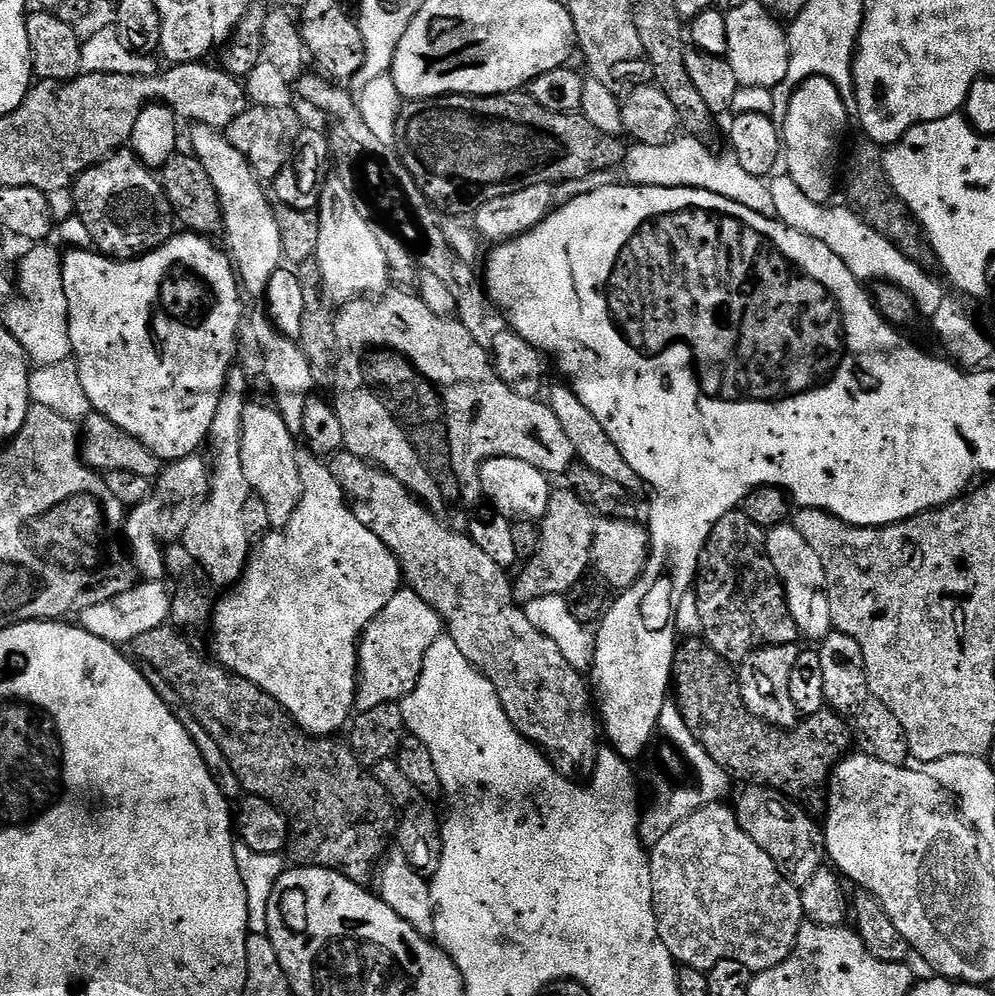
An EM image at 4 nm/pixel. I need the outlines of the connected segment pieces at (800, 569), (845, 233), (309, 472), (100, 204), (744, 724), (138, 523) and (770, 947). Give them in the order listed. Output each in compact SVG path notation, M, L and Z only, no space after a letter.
M789 522L777 528L767 529L768 553L774 570L778 570L788 596L790 614L800 628L801 637L821 642L834 631L832 622L832 597L829 592L828 575L822 566L822 558L814 554L814 546L802 534L798 534L795 523Z
M786 174L773 175L768 189L774 198L775 219L830 246L830 250L834 250L834 254L838 254L838 258L846 262L846 270L850 270L850 274L854 274L856 280L883 282L902 289L912 299L917 313L921 317L924 315L924 318L931 318L941 308L946 295L945 285L943 283L940 285L928 273L929 269L925 265L915 264L906 254L902 254L902 250L898 250L898 246L890 242L890 238L886 238L877 228L871 228L859 211L832 208L831 203L819 204L806 198L806 194L802 194L802 190L798 190L798 185Z
M311 454L301 455L300 476L304 480L304 493L294 510L294 514L288 519L286 527L283 530L269 531L261 539L265 540L257 548L255 545L251 549L248 565L244 568L244 574L236 581L234 590L232 590L236 592L222 597L221 600L219 597L215 601L210 621L213 652L211 652L211 655L216 663L223 668L227 668L229 672L246 678L250 682L254 682L254 686L266 690L266 694L270 694L270 698L274 698L279 702L287 710L289 716L296 721L296 725L304 732L307 732L309 736L328 738L333 734L339 733L336 731L344 723L345 727L353 715L356 708L356 677L358 675L360 638L368 628L368 624L384 609L386 602L390 602L390 598L394 598L394 594L401 591L402 573L400 563L396 560L395 554L386 546L386 542L382 542L382 538L378 538L378 534L374 534L374 530L366 530L366 526L362 526L362 522L358 522L358 518L352 512L352 505L348 497L338 486L331 467L327 463L321 462Z
M125 146L94 167L87 168L70 191L76 203L76 216L84 223L84 228L92 239L91 247L100 255L109 256L111 260L136 260L139 256L160 248L174 235L172 207L166 198L164 187L160 185L157 173L147 168L131 147Z
M688 638L683 641L676 649L676 662L672 666L672 679L674 681L674 701L677 707L680 708L681 714L685 718L685 722L688 723L689 730L693 732L694 738L709 752L710 756L714 758L714 762L718 763L731 774L737 780L745 780L743 783L748 786L755 786L758 788L773 788L776 792L782 792L789 800L794 800L799 802L801 805L807 806L809 809L825 807L824 804L824 795L829 795L830 792L830 781L833 779L836 766L840 763L841 760L845 759L849 755L852 740L854 744L854 732L850 727L849 721L848 724L843 715L839 712L833 710L825 710L814 714L813 716L801 719L797 723L795 728L775 728L774 725L768 724L762 718L758 718L753 714L751 710L746 706L746 702L742 697L740 697L740 682L738 679L738 672L735 667L729 661L721 658L715 650L708 647L704 643L703 639L700 638Z
M200 454L173 460L161 471L154 484L154 491L137 508L127 513L124 536L130 549L130 564L144 582L160 582L165 579L165 546L179 541L186 526L192 521L198 505L210 491L210 464Z
M708 803L650 848L656 929L677 965L708 973L718 962L742 962L753 974L778 966L796 949L796 935L806 923L800 888L780 873L778 866L742 830L727 803Z

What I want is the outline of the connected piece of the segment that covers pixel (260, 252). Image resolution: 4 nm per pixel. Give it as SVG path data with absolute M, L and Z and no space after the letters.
M192 124L190 130L192 130L191 155L199 158L202 166L206 166L206 174L210 174L210 182L214 182L214 190L220 199L224 215L223 231L228 232L227 247L230 249L243 295L249 301L263 301L268 294L270 278L274 278L284 260L276 208L270 196L268 201L268 196L264 193L265 185L250 166L250 162L242 154L238 154L238 150L234 150L234 146L221 129L211 128L205 124Z

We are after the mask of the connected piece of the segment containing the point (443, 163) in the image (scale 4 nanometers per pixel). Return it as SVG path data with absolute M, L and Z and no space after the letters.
M524 90L503 92L497 96L435 96L433 100L410 100L401 108L396 124L396 144L398 149L400 148L399 159L403 160L432 206L441 213L449 212L446 214L452 218L471 217L482 206L486 206L486 202L494 202L494 198L502 198L502 194L514 194L518 190L526 190L530 186L539 184L559 186L571 180L586 178L595 172L619 169L624 163L626 151L626 144L623 144L622 141L620 136L611 136L598 130L593 123L587 121L583 114L555 112L546 110L546 106L538 106L538 102L534 102L534 98Z

